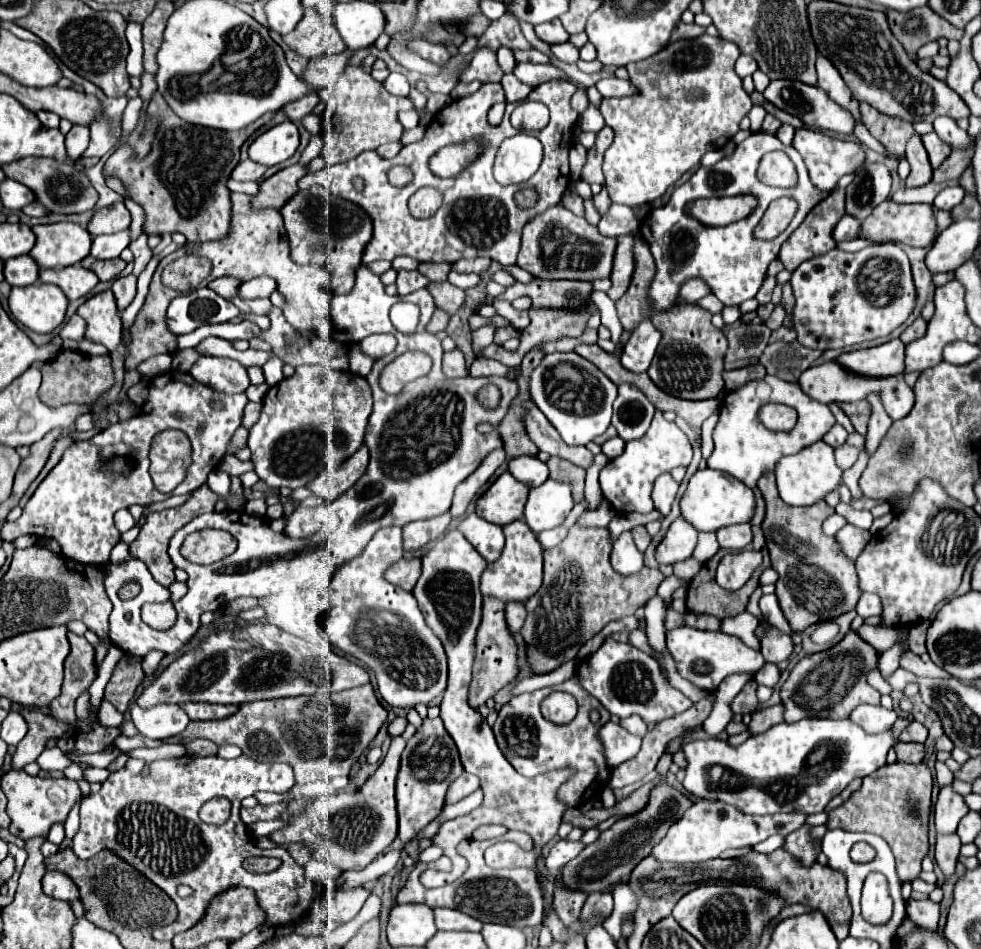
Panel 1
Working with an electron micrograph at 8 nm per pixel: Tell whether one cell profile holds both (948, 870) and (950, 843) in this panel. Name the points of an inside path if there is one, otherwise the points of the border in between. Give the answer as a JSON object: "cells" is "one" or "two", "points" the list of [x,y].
{"cells":"one","points":[[942,857]]}

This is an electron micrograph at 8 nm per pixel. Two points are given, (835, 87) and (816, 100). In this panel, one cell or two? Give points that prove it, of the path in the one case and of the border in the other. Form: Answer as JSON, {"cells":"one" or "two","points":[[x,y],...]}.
{"cells":"two","points":[[816,85],[821,90],[824,90],[824,93],[827,93],[831,100],[834,100],[845,110],[848,110],[853,115],[856,123]]}

